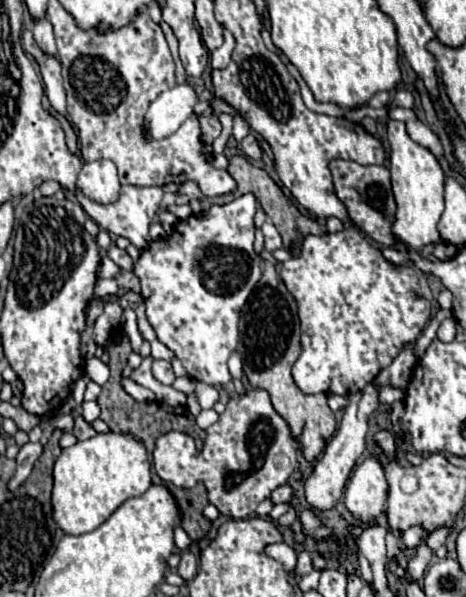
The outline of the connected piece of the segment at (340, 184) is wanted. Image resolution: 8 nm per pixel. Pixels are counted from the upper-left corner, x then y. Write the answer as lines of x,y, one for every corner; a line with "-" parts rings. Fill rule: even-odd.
332,160
330,172
334,178
336,194
344,202
350,220
378,244
392,248
398,240
392,234
392,224
396,220
396,202
390,188
390,172
386,166
360,166
352,160

